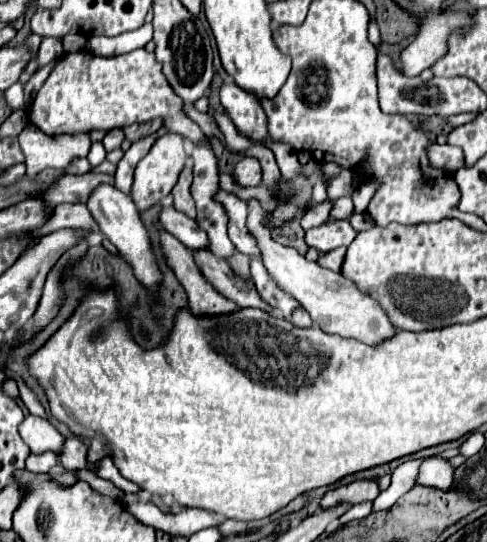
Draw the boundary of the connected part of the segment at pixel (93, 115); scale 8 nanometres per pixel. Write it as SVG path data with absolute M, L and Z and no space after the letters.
M143 48L111 58L95 58L83 50L67 54L53 68L37 98L29 106L29 122L49 136L125 128L159 116L165 118L167 130L181 134L193 144L207 142L201 128L183 114L181 98L173 94L161 72L161 64L155 60L155 54L145 52Z

